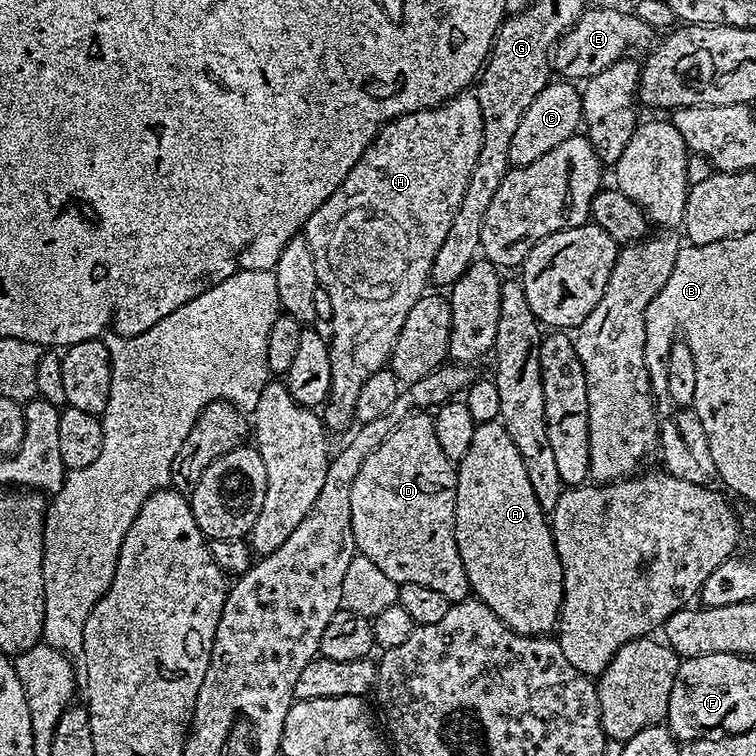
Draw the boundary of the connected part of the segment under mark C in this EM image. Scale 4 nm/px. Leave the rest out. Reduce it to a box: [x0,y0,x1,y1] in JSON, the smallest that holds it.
[508,82,584,167]

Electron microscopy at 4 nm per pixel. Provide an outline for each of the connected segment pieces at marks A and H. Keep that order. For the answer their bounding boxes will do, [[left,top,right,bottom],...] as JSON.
[[456,419,564,636],[302,91,484,432]]

